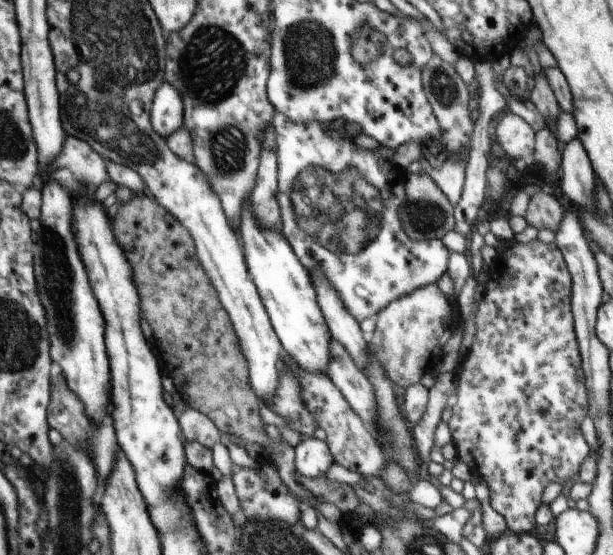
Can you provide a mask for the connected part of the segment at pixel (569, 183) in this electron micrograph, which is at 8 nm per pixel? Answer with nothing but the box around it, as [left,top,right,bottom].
[561,136,596,209]

